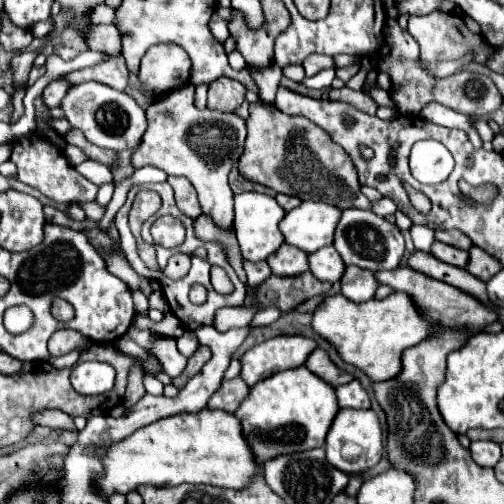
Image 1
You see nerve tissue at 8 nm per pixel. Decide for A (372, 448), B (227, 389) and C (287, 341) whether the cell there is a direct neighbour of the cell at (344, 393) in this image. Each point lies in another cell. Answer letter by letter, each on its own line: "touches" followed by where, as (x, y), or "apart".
A: touches (354, 408)
B: apart
C: apart

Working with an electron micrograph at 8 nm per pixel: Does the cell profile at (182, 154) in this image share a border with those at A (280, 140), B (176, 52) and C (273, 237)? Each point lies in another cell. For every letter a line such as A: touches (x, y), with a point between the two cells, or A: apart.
A: touches (244, 141)
B: touches (178, 88)
C: touches (233, 210)

